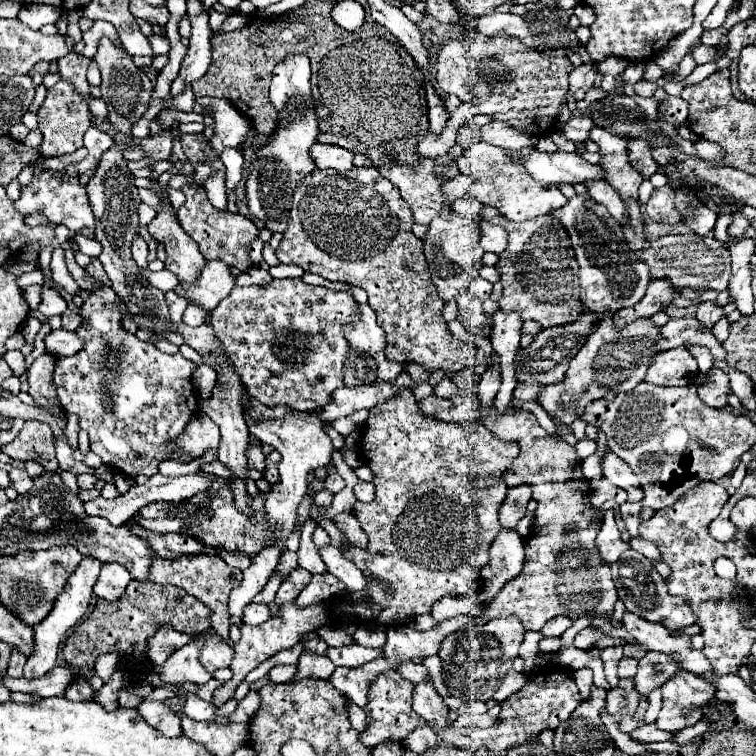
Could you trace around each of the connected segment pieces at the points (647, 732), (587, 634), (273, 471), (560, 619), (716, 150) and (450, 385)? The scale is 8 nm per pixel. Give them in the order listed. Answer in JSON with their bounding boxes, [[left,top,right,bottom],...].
[[630,724,674,742],[574,628,604,650],[264,450,280,484],[540,615,574,637],[694,138,724,164],[434,378,458,398]]

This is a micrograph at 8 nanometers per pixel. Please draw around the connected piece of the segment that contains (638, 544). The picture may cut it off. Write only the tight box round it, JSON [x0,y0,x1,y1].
[630,536,662,560]

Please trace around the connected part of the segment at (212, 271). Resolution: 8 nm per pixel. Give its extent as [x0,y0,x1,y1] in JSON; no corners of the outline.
[174,260,234,312]

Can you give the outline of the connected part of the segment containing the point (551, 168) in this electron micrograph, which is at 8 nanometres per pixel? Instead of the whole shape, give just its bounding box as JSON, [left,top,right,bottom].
[512,150,604,184]

